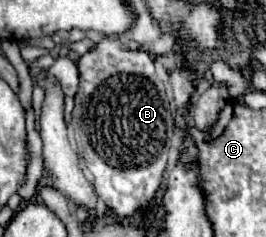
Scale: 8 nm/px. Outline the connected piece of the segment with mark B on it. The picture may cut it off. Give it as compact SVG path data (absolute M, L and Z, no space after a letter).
M130 32L118 36L102 34L94 48L78 58L76 66L80 72L80 84L74 96L74 112L70 124L80 158L92 174L92 188L96 196L108 206L108 210L118 218L132 218L150 206L168 164L168 152L174 136L170 100L166 96L162 80L154 70L150 54L142 50L142 44L136 42Z

